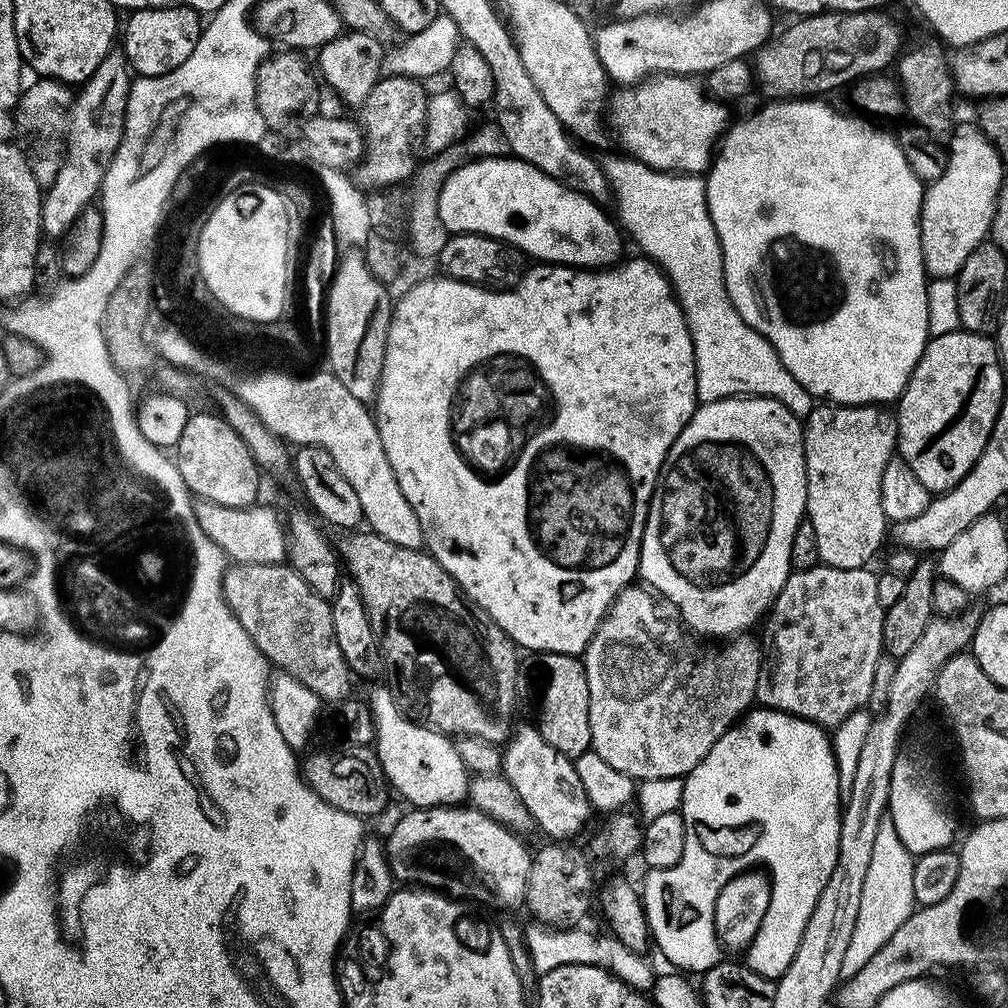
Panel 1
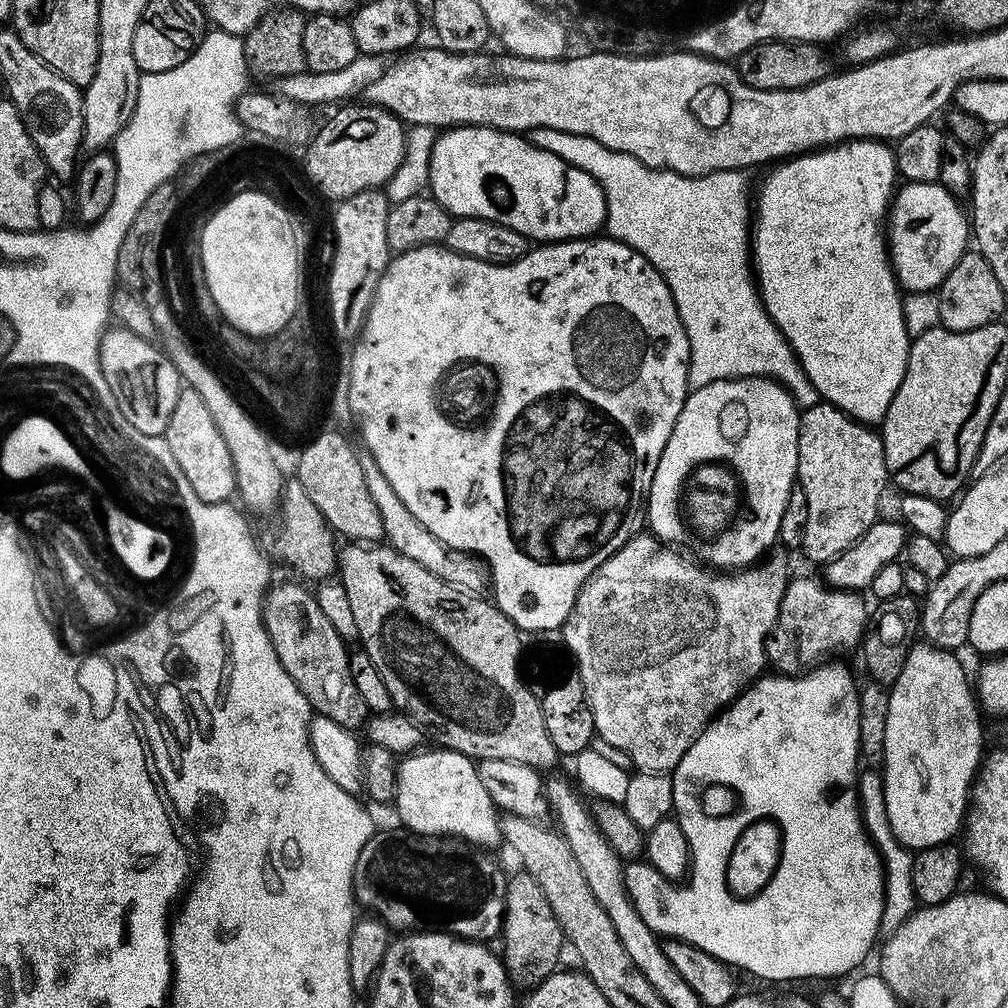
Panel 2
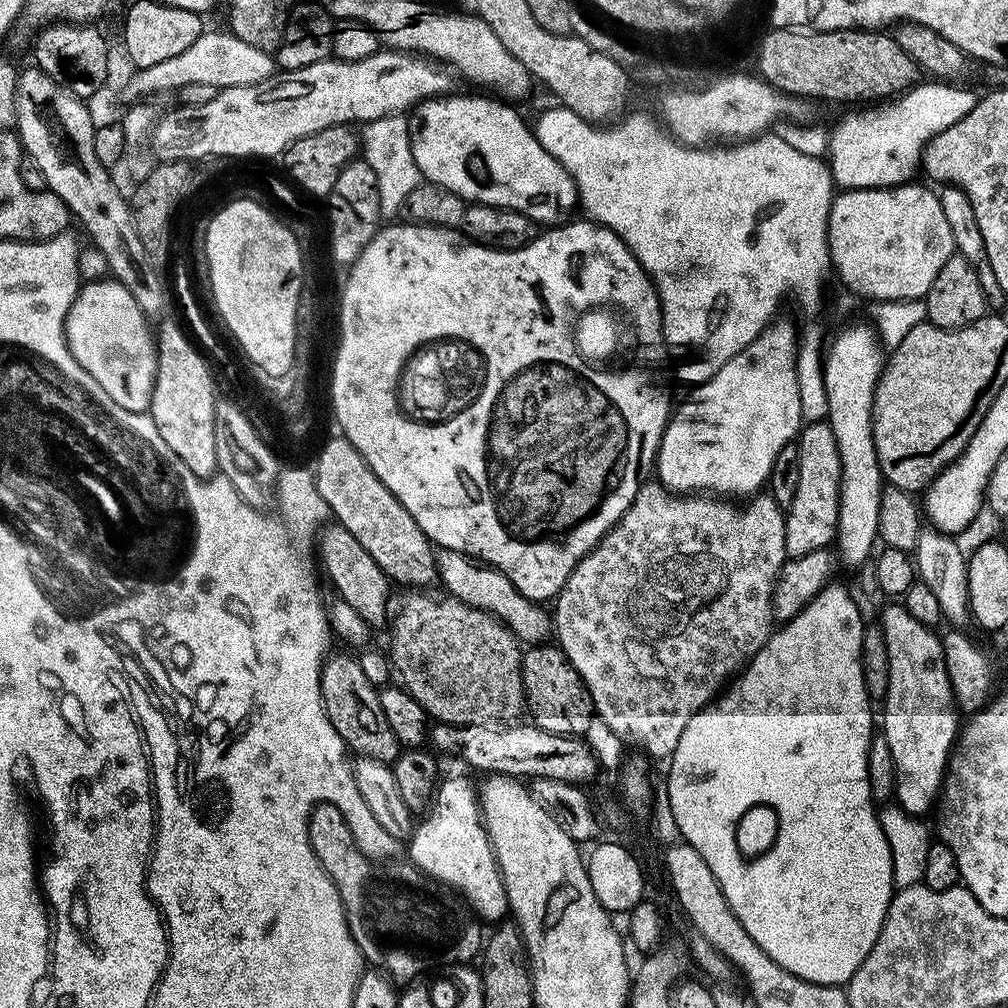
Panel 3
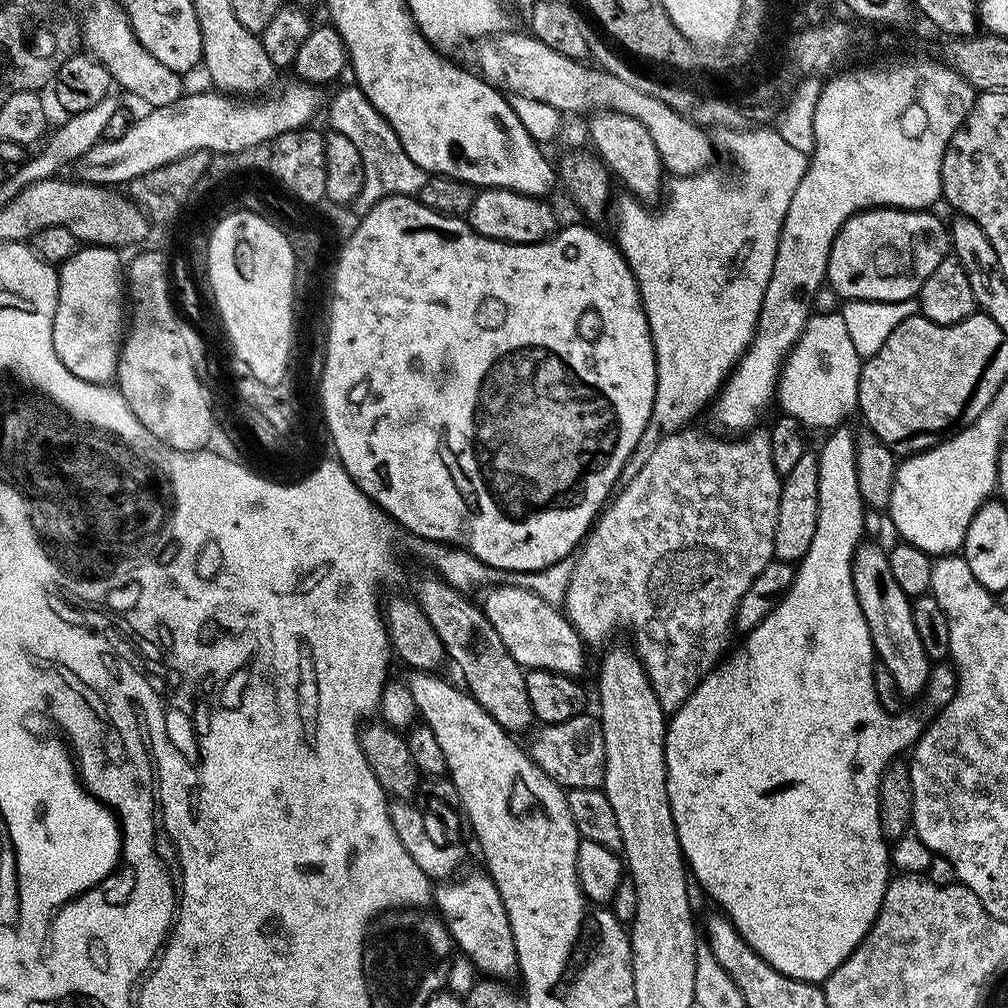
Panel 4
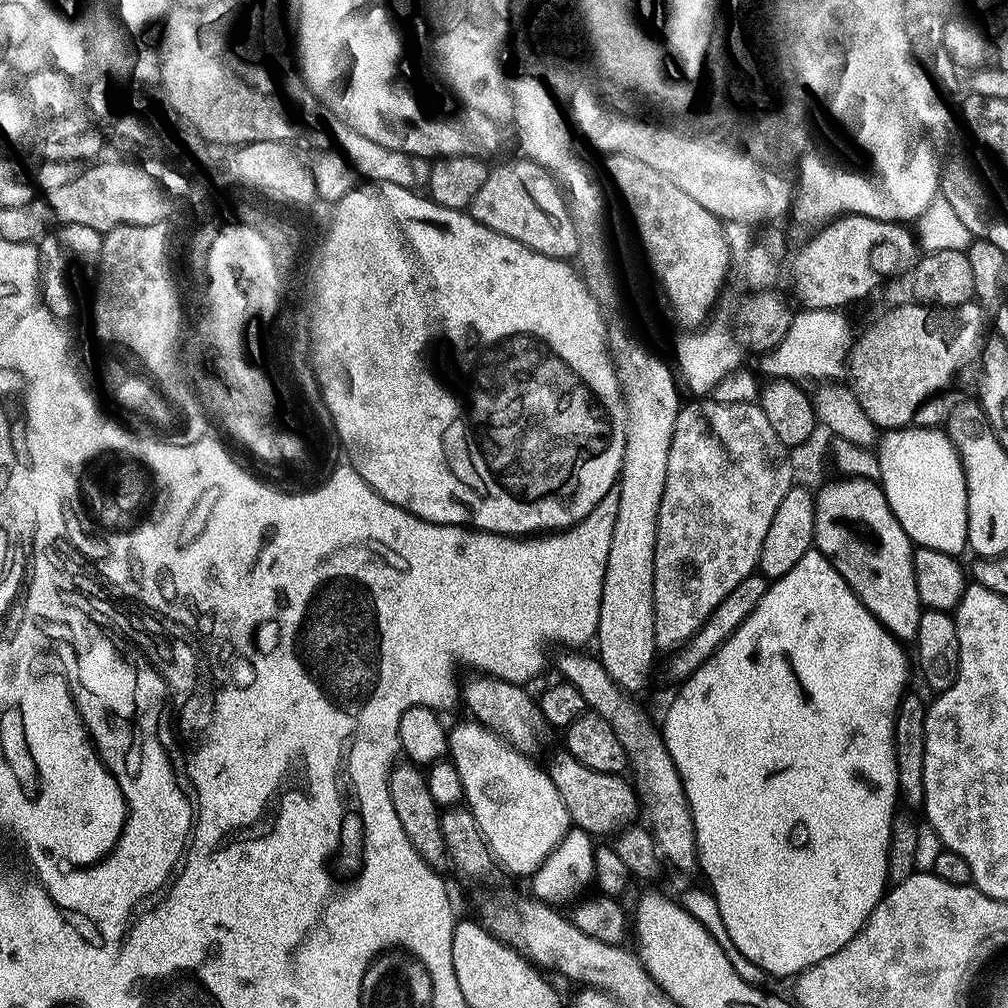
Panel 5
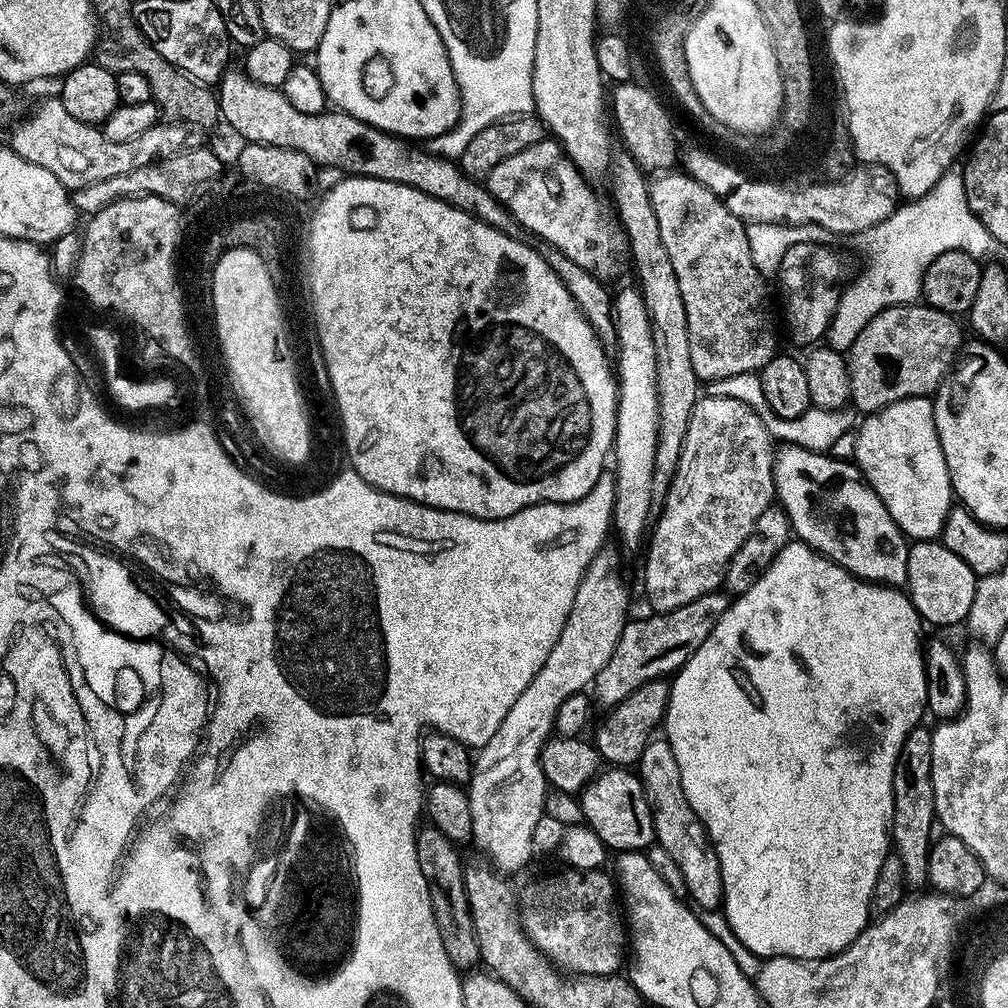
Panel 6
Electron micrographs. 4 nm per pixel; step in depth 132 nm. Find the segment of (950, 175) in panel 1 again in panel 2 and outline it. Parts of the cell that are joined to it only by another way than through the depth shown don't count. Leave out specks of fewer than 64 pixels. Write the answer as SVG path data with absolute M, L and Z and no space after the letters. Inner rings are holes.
M908 182L895 193L886 217L886 243L896 283L905 293L939 289L946 274L969 251L970 220L960 204L938 182Z

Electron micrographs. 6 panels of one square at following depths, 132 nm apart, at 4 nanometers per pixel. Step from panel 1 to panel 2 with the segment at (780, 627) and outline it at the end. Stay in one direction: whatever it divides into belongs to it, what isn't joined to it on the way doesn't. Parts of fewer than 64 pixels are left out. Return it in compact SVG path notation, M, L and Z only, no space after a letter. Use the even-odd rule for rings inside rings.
M800 576L797 580L796 577L789 579L780 607L780 620L796 631L796 652L805 660L805 665L812 666L827 661L835 657L832 656L835 652L848 652L861 643L870 615L870 608L864 605L864 598L859 592L845 592L843 588L831 587L820 578L815 580L812 576Z

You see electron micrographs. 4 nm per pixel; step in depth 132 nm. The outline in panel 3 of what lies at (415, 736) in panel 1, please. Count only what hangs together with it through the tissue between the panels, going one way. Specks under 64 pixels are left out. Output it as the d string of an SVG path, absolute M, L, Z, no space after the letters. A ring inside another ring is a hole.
M452 776L449 780L442 781L441 784L439 781L435 785L434 795L430 801L431 808L432 813L421 824L419 821L410 833L410 839L406 844L407 859L415 864L425 876L431 876L445 888L451 888L453 892L463 897L468 907L481 921L503 921L510 912L508 895L504 889L504 879L500 877L500 867L496 861L488 831L484 829L484 817L480 810L477 785L475 783L472 785L464 776Z

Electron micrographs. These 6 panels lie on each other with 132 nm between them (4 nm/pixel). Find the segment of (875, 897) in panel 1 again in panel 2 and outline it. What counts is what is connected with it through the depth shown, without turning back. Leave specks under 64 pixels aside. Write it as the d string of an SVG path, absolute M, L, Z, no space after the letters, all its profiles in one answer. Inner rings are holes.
M867 769L861 773L857 795L860 797L861 816L864 827L872 837L881 861L885 866L884 908L881 920L881 931L886 934L896 932L898 926L914 913L918 901L913 890L912 857L911 851L897 842L896 836L890 830L889 820L885 812L885 794L883 775L875 769Z

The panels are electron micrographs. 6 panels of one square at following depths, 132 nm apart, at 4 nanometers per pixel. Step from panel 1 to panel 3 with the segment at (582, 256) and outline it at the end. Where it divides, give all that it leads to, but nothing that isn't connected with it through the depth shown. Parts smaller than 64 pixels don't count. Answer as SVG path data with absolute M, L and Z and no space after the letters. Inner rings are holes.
M445 94L425 100L423 104L417 104L414 109L416 117L412 116L410 120L412 150L414 162L418 164L418 170L421 172L423 179L429 184L437 184L454 194L458 194L468 204L485 204L486 206L494 206L495 208L505 208L506 210L517 212L526 218L530 218L532 223L537 226L556 226L561 222L567 221L573 215L571 212L574 210L577 211L578 208L576 184L570 178L567 170L554 158L550 158L550 154L546 154L546 150L542 150L542 146L536 140L536 133L530 127L529 122L527 124L514 109L510 108L509 106L511 105L509 103L499 102L497 99L489 98L487 95L484 95L485 97L456 95Z

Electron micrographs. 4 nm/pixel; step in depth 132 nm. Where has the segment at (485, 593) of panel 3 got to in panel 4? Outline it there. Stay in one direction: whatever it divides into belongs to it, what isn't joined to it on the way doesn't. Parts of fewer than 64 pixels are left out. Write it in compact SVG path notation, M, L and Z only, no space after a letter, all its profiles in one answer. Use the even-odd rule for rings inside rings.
M515 582L489 587L482 599L482 607L490 626L498 630L498 638L510 650L510 658L518 662L525 670L537 668L561 672L573 678L579 677L584 668L585 641L576 633L576 628L568 621L567 615L557 605L538 598L525 588L519 588Z

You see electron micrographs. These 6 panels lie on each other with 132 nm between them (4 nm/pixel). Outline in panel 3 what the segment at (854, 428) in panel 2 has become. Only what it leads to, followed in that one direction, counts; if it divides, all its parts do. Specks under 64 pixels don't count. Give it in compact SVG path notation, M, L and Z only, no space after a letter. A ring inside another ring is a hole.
M826 422L805 423L795 445L798 450L798 491L784 513L789 557L814 554L814 550L822 550L835 541L842 474L838 442L834 430Z

